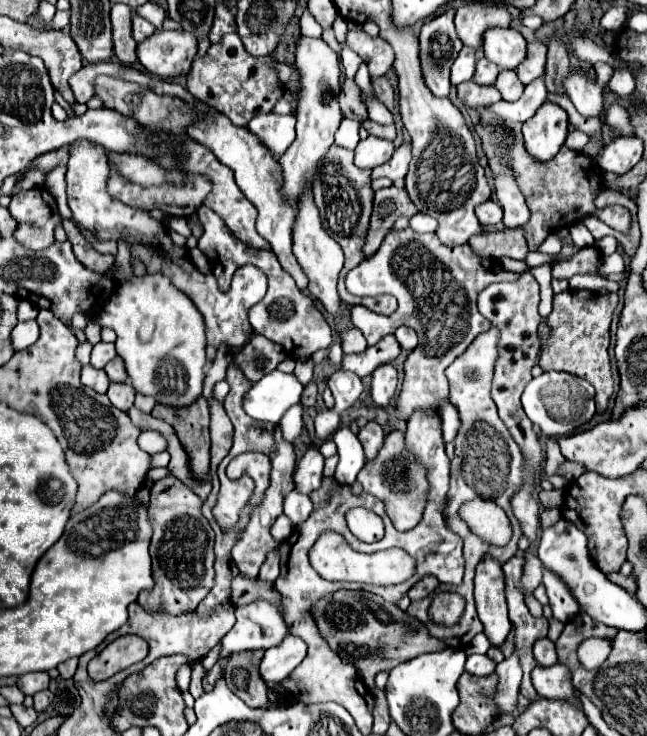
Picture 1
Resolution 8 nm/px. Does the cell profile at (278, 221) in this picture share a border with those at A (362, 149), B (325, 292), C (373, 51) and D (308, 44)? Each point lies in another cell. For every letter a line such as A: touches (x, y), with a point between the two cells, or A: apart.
A: apart
B: touches (295, 256)
C: apart
D: touches (280, 185)

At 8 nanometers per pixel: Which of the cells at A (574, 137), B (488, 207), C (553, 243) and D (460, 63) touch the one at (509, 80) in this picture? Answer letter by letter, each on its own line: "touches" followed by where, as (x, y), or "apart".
A: apart
B: apart
C: apart
D: apart

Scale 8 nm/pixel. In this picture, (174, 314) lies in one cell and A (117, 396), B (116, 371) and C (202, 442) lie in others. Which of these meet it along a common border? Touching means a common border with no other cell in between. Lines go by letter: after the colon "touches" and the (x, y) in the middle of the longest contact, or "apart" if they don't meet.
A: touches (132, 385)
B: touches (125, 366)
C: touches (178, 406)

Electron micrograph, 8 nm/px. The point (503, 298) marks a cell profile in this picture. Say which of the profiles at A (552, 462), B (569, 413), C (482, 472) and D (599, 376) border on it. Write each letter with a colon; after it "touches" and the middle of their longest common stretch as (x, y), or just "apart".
A: touches (544, 451)
B: touches (522, 405)
C: touches (496, 405)
D: touches (540, 350)

